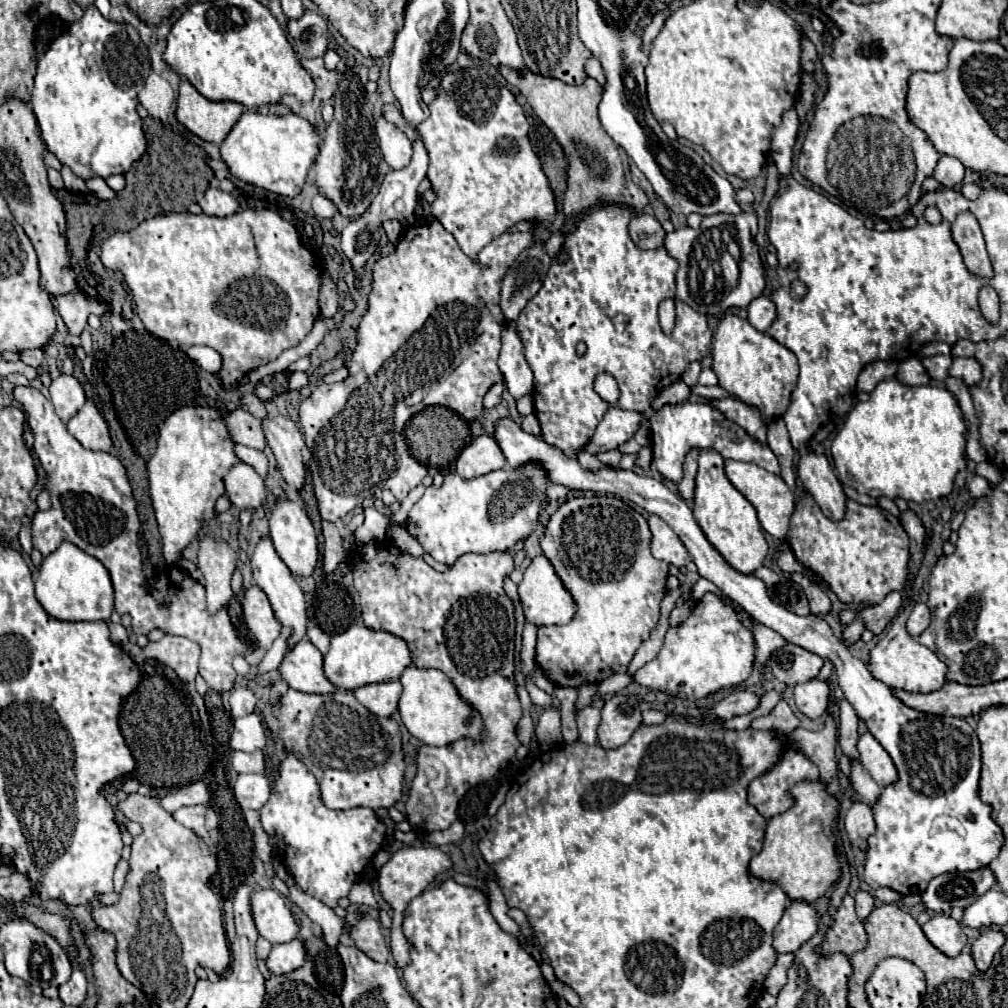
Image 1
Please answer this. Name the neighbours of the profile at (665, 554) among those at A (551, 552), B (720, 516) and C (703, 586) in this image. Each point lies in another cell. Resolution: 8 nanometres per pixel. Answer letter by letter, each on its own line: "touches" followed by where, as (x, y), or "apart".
A: touches (650, 545)
B: apart
C: apart

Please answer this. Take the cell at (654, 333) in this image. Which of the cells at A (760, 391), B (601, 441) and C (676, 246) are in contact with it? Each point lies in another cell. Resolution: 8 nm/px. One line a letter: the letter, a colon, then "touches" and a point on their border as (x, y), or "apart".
A: touches (711, 340)
B: touches (597, 426)
C: touches (675, 284)

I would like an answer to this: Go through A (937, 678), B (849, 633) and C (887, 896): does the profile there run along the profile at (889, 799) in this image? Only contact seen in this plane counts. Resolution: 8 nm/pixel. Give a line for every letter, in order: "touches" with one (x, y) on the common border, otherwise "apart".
A: touches (878, 678)
B: touches (845, 644)
C: touches (888, 888)

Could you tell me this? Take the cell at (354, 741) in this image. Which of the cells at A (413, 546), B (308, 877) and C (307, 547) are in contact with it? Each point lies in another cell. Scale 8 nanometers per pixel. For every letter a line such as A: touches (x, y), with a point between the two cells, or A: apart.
A: apart
B: touches (318, 785)
C: apart

